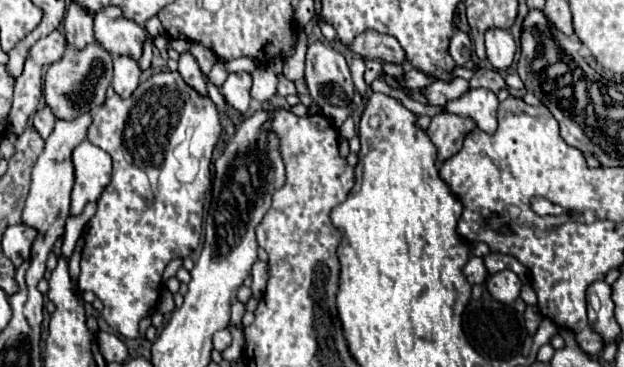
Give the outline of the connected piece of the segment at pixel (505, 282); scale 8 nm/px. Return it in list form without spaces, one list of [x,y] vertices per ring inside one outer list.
[[[504,269],[500,273],[490,275],[488,283],[486,283],[490,295],[500,301],[500,303],[512,303],[518,295],[520,295],[520,279],[516,277],[516,273],[512,273],[510,269]]]

